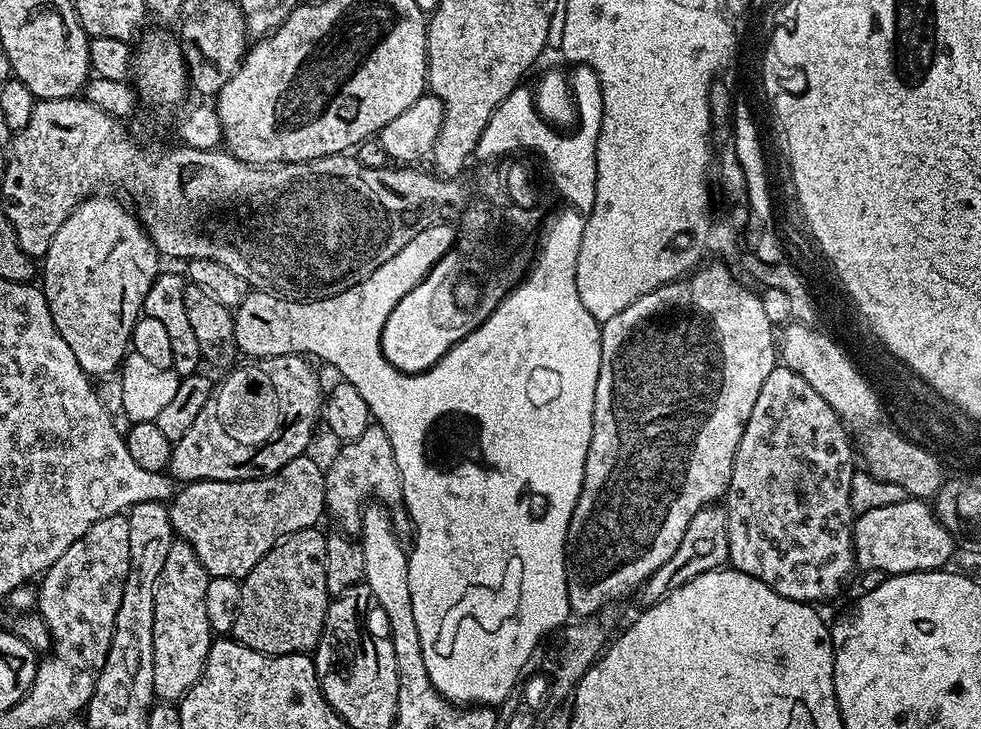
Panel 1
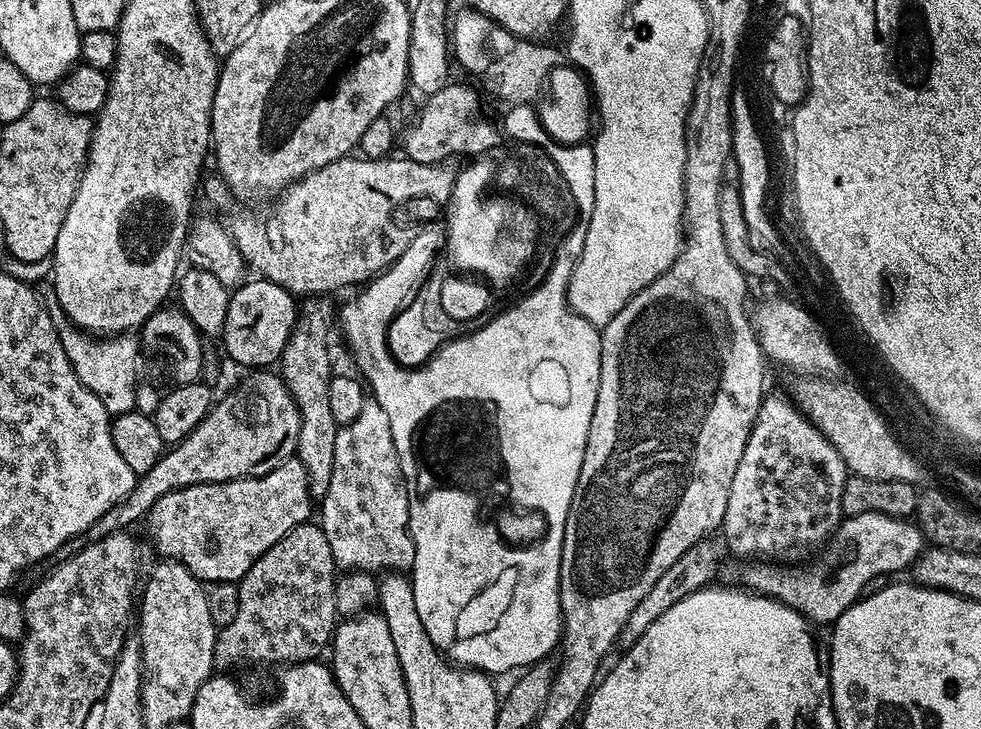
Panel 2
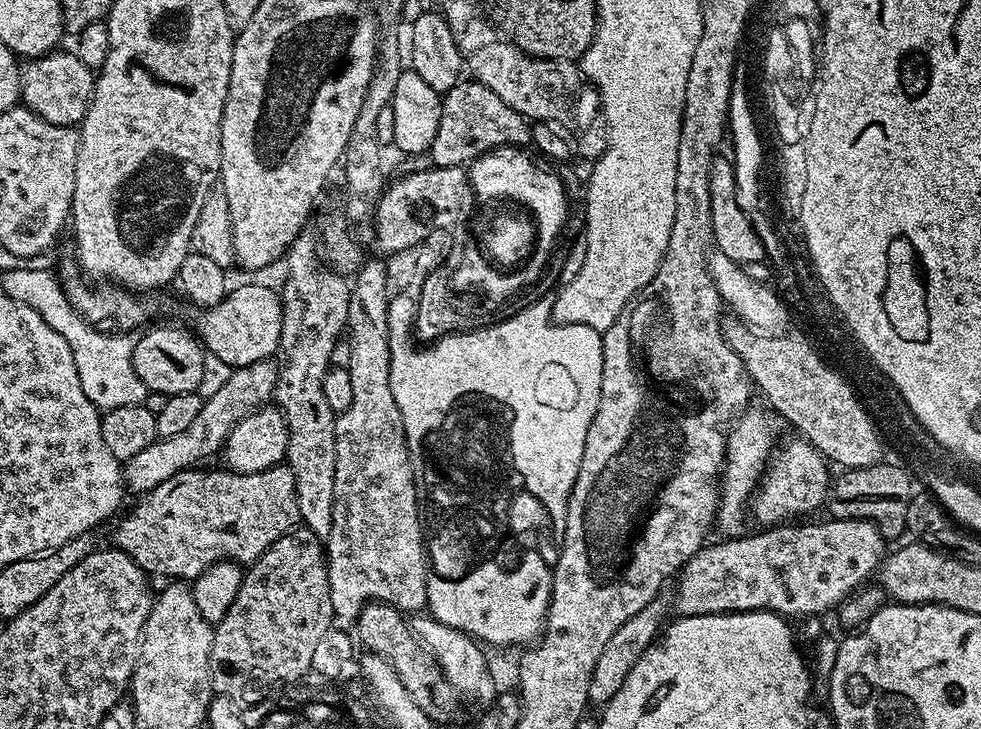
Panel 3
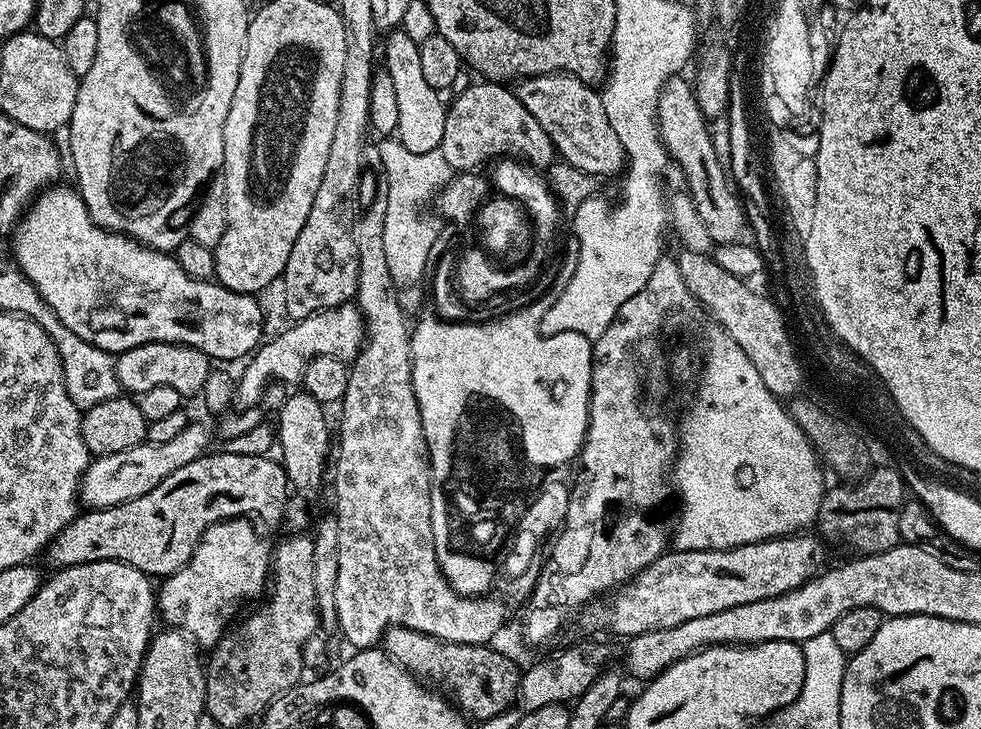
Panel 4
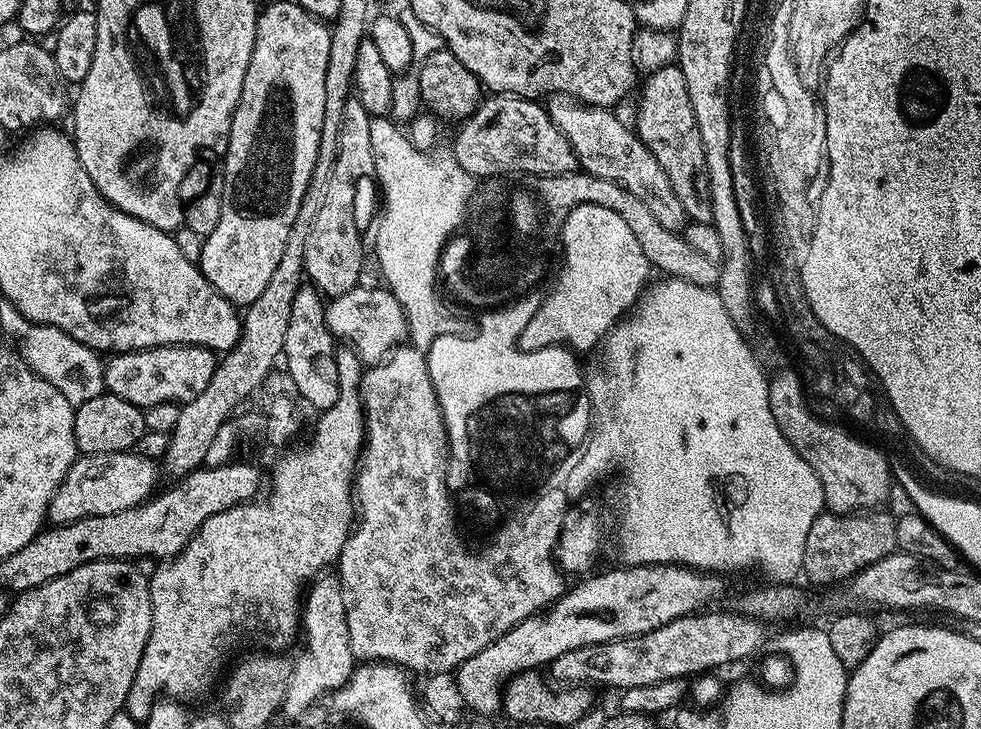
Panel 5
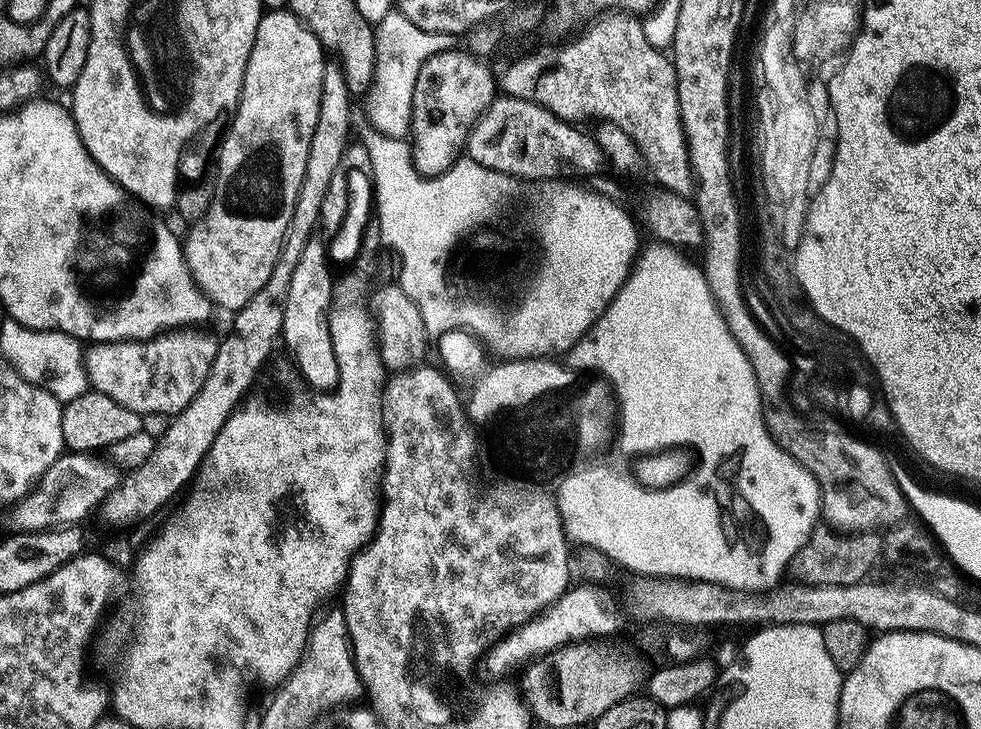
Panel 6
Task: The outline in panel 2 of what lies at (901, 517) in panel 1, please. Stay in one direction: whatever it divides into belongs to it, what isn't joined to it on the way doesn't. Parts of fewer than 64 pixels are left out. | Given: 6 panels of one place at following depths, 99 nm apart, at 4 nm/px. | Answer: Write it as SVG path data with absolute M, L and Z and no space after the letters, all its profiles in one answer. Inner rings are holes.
M873 512L870 514L858 514L857 516L844 516L843 519L841 519L840 525L836 527L836 533L833 534L829 540L827 540L823 548L819 549L818 555L815 558L809 559L807 563L805 563L809 563L805 566L805 568L796 568L800 566L793 566L788 562L744 562L739 565L741 567L741 581L739 580L739 583L743 585L747 591L756 593L757 596L770 596L773 600L777 600L786 606L790 606L795 612L800 612L803 614L803 616L813 625L825 624L825 626L831 626L835 624L837 618L840 617L841 614L851 606L851 604L856 603L856 601L860 599L863 587L866 585L866 582L870 581L870 578L877 577L879 575L891 577L894 572L900 572L903 570L903 568L904 571L911 569L912 565L916 563L916 559L918 559L923 553L925 547L926 541L923 532L920 531L920 527L918 527L918 525L915 524L911 519L905 518L899 520L893 516L887 516L886 514L874 514Z

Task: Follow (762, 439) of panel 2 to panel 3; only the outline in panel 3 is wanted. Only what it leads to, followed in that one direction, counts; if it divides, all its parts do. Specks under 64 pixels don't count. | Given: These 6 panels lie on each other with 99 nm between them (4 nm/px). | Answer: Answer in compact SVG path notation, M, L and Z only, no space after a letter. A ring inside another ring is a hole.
M803 438L788 440L773 448L768 463L758 481L750 501L750 516L760 526L775 526L797 518L808 518L811 512L825 507L830 495L829 461L812 444Z

